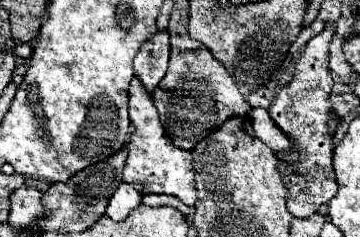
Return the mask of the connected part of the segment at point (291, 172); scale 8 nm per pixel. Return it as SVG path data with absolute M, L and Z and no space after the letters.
M327 23L325 29L305 45L305 51L301 53L295 65L293 81L277 91L277 97L269 109L273 121L293 139L295 147L301 153L301 159L295 165L289 165L281 161L279 157L283 181L289 187L287 209L295 217L313 215L317 207L323 203L329 203L337 191L337 181L331 165L333 135L329 133L329 127L327 127L327 119L333 111L329 103L329 95L333 87L333 79L329 71L329 45L333 35L335 35L335 23Z

